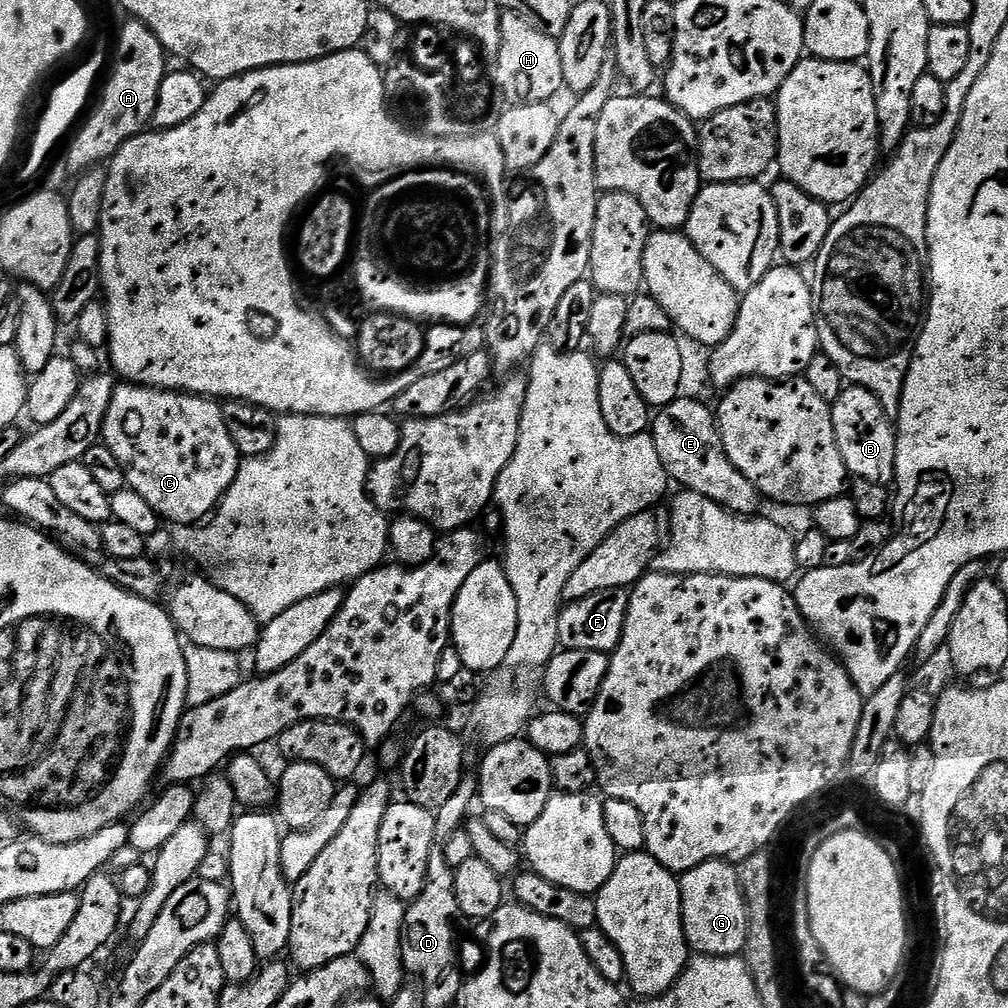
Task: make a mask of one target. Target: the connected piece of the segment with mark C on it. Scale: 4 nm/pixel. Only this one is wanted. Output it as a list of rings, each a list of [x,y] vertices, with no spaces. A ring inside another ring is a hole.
[[[117,383],[110,402],[110,410],[106,410],[102,442],[110,450],[110,454],[114,454],[114,458],[118,458],[118,463],[122,465],[122,470],[126,474],[127,487],[133,488],[138,494],[142,494],[142,498],[146,498],[146,502],[150,502],[150,506],[154,506],[154,510],[160,515],[161,521],[173,520],[171,523],[176,526],[195,524],[211,517],[212,513],[216,511],[217,504],[226,494],[226,490],[230,490],[242,463],[239,448],[234,446],[234,441],[230,438],[229,431],[226,430],[221,405],[215,399],[207,396],[194,396],[190,392],[168,392],[165,388],[147,388],[144,384]]]

